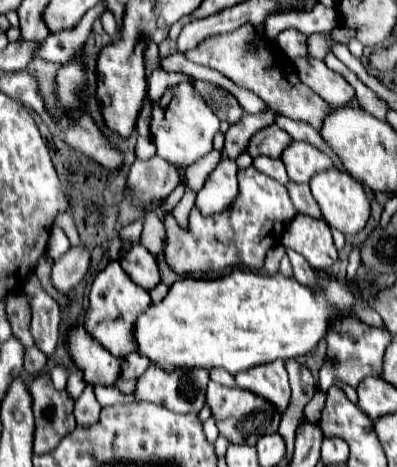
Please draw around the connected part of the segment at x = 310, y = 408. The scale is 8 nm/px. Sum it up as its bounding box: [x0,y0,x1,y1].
[304,392,326,422]

